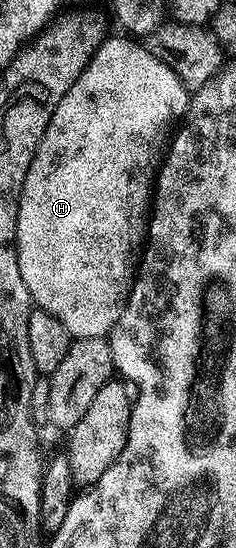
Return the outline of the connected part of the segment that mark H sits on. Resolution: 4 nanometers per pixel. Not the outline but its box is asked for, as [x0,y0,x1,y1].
[17,35,190,338]

